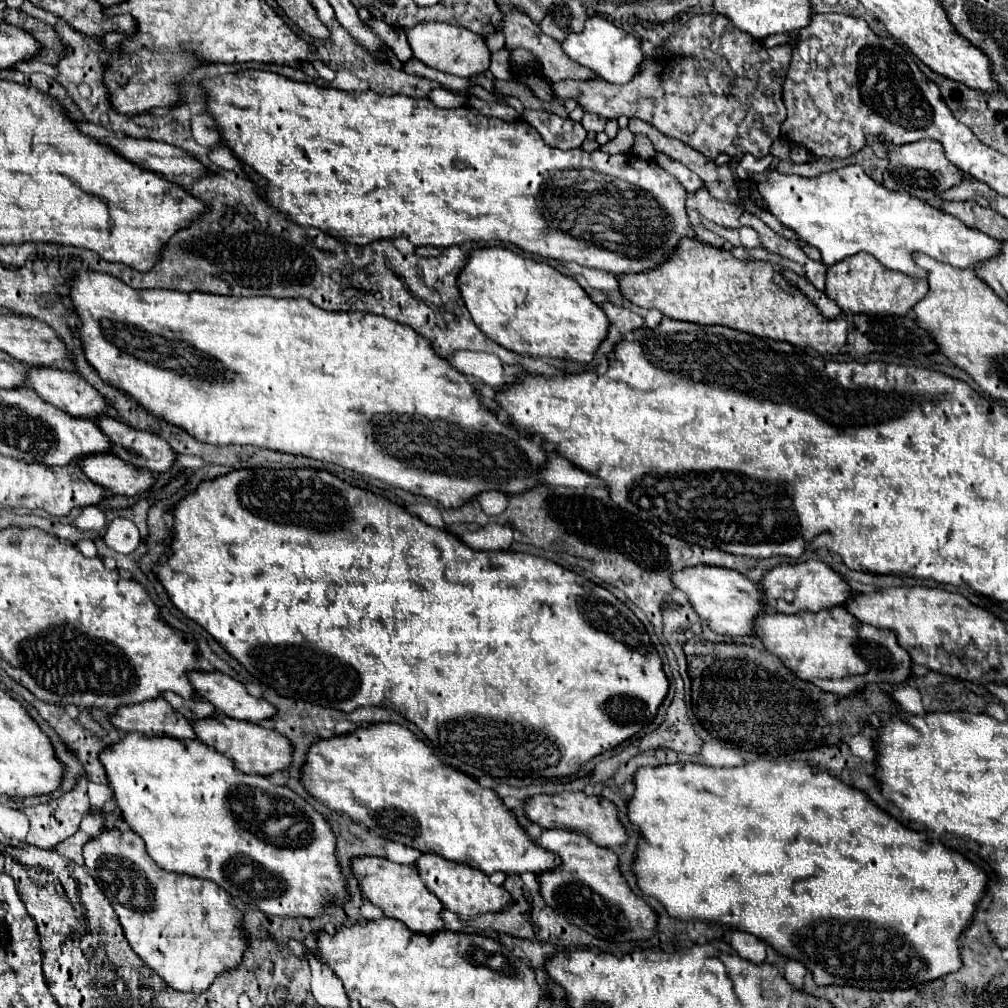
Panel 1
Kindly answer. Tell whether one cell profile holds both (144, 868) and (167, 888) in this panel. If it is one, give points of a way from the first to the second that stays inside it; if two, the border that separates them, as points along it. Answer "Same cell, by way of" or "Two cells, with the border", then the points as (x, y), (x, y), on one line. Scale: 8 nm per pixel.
Same cell, by way of (155, 880)

